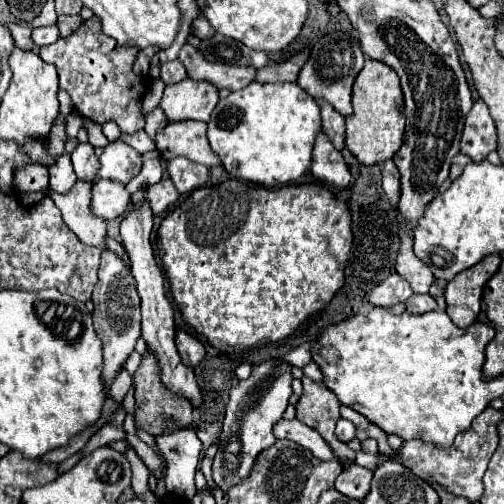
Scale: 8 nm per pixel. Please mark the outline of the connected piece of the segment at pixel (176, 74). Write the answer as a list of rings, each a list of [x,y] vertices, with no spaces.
[[[173,59],[173,61],[167,61],[167,63],[161,65],[161,79],[163,79],[167,85],[177,83],[177,81],[181,81],[181,79],[185,79],[185,77],[187,77],[187,71],[185,71],[185,67],[181,65],[179,59]]]

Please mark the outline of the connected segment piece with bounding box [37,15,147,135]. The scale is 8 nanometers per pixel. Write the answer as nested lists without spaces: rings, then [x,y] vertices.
[[[91,17],[83,21],[77,31],[69,37],[61,37],[59,41],[39,47],[39,57],[57,67],[59,89],[65,89],[71,95],[73,107],[89,117],[95,123],[115,121],[121,133],[137,133],[145,127],[143,117],[143,93],[147,91],[147,81],[133,73],[133,61],[137,57],[137,49],[129,49],[129,45],[119,47],[117,41],[107,37],[101,31],[99,17]]]

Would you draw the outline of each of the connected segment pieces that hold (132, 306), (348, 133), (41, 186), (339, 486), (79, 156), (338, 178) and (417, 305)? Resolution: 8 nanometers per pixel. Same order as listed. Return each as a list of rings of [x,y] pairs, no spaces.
[[[105,251],[99,267],[99,283],[93,291],[93,325],[97,337],[103,343],[103,379],[105,389],[113,383],[117,373],[123,369],[125,359],[135,347],[135,341],[141,337],[141,315],[139,315],[139,295],[135,289],[135,281],[131,271],[123,265],[123,261],[113,253]]]
[[[367,59],[365,67],[353,83],[353,113],[345,117],[345,147],[363,165],[375,165],[391,159],[403,141],[405,115],[403,113],[403,93],[397,73],[383,65],[381,61]]]
[[[37,163],[17,167],[13,173],[13,185],[19,191],[47,191],[47,167]]]
[[[349,465],[341,471],[341,475],[335,481],[335,489],[339,493],[343,493],[345,497],[351,499],[365,499],[365,495],[369,493],[371,487],[371,479],[373,479],[373,471],[359,467],[359,465]]]
[[[89,143],[77,145],[77,149],[71,153],[71,161],[73,161],[73,167],[75,167],[77,179],[83,179],[91,185],[93,185],[93,181],[99,179],[97,169],[101,167],[101,163],[93,153],[93,145],[89,145]]]
[[[321,131],[317,135],[317,145],[313,149],[313,165],[311,173],[327,185],[333,187],[347,187],[351,181],[349,167],[345,165],[341,153],[333,147],[329,137]]]
[[[413,295],[405,301],[405,305],[407,305],[407,313],[415,313],[415,315],[437,309],[437,303],[431,295]]]

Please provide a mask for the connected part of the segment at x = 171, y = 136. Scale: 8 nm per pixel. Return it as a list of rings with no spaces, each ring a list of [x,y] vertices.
[[[169,121],[155,137],[163,159],[187,157],[205,167],[219,165],[219,157],[211,151],[207,141],[207,123],[201,121]]]

